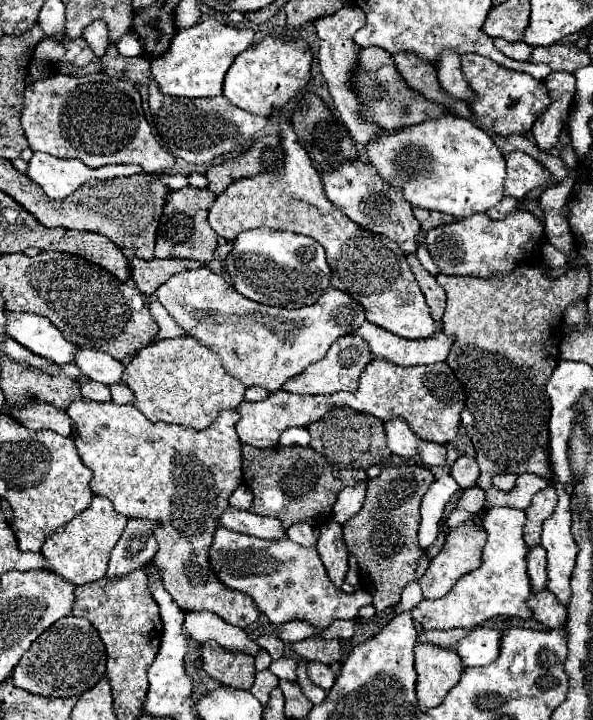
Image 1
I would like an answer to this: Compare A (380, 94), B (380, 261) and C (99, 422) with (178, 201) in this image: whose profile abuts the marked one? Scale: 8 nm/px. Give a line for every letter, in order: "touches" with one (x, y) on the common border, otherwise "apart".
A: apart
B: touches (207, 218)
C: apart

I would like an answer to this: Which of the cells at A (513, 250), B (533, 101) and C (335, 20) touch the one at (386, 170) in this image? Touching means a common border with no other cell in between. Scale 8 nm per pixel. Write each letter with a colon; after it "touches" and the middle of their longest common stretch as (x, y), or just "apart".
A: touches (471, 214)
B: touches (480, 127)
C: touches (379, 136)

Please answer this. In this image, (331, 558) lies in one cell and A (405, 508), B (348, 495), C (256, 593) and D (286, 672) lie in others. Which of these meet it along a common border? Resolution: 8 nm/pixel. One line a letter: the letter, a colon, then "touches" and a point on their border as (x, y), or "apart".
A: touches (343, 538)
B: touches (337, 521)
C: touches (325, 568)
D: apart

